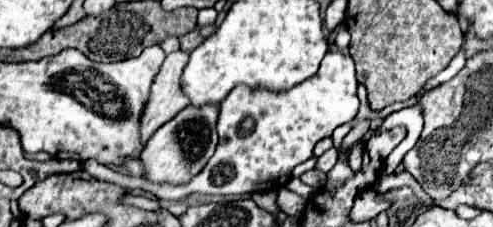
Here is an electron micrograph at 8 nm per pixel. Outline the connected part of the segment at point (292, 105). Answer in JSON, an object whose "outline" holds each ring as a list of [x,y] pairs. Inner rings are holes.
{"outline":[[[331,50],[331,52],[327,52],[327,56],[323,58],[323,62],[321,62],[321,66],[319,66],[319,72],[317,72],[315,76],[307,78],[305,82],[301,82],[301,84],[293,86],[291,90],[285,90],[285,92],[273,92],[273,90],[265,90],[265,88],[249,88],[249,86],[245,86],[245,84],[241,84],[241,86],[233,88],[233,90],[229,92],[229,96],[221,102],[221,112],[219,112],[219,122],[217,122],[217,130],[219,130],[219,144],[217,144],[217,150],[215,150],[215,154],[209,158],[209,162],[205,164],[205,168],[203,168],[197,176],[193,176],[187,184],[177,184],[177,186],[173,186],[173,184],[155,184],[155,182],[149,182],[149,180],[145,180],[145,178],[135,178],[135,176],[127,176],[127,174],[115,172],[115,170],[107,168],[107,166],[101,166],[99,162],[93,162],[93,160],[85,162],[85,164],[83,164],[83,168],[85,168],[85,172],[89,172],[89,174],[91,174],[91,176],[95,176],[95,178],[101,178],[101,180],[107,180],[107,182],[117,182],[119,186],[125,186],[125,188],[139,188],[139,190],[151,192],[155,198],[165,200],[165,202],[167,202],[167,200],[181,200],[183,196],[189,196],[189,194],[195,194],[195,192],[199,192],[199,194],[203,195],[229,196],[251,194],[251,192],[263,192],[263,190],[279,190],[283,184],[287,184],[287,182],[289,182],[293,168],[295,168],[297,164],[301,164],[301,162],[305,162],[305,160],[309,160],[309,158],[311,158],[313,148],[315,148],[315,144],[317,144],[319,140],[329,138],[337,126],[347,124],[347,122],[351,122],[351,120],[357,116],[357,110],[359,110],[359,98],[357,98],[357,94],[355,94],[355,90],[357,90],[357,88],[355,88],[355,84],[357,84],[357,80],[355,80],[355,66],[353,66],[353,58],[351,58],[349,54],[341,54],[339,50]]]}

